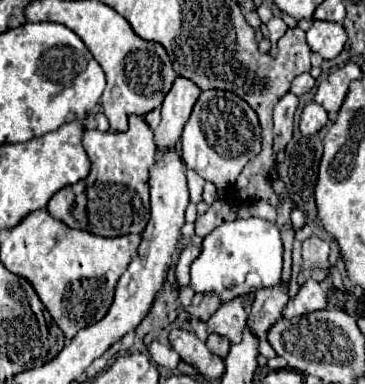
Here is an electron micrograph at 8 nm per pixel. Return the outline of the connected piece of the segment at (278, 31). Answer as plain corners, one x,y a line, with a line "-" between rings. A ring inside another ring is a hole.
273,16
273,18
266,24
268,31
270,33
270,41
272,43
271,49
269,50
269,54
272,57
275,57
277,53
277,42
280,37
282,37
288,27
284,23
284,21
279,16

